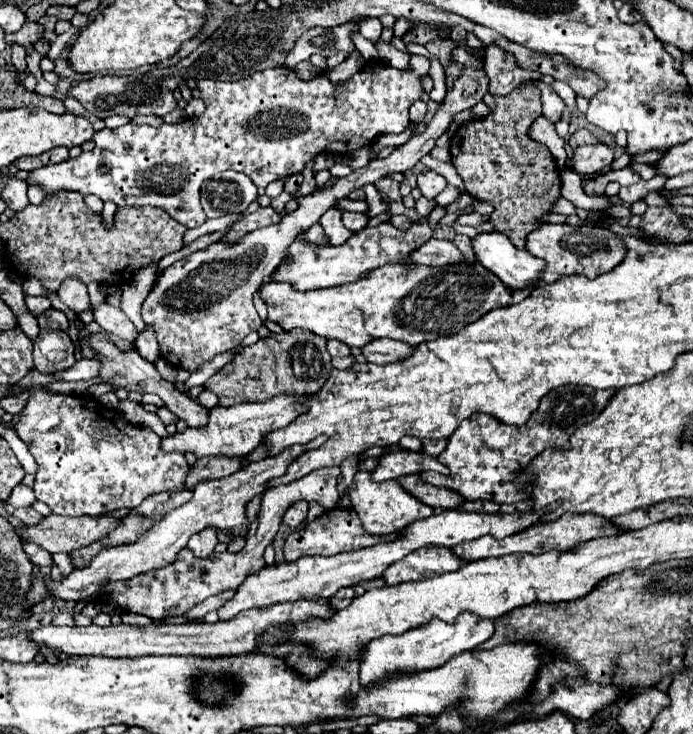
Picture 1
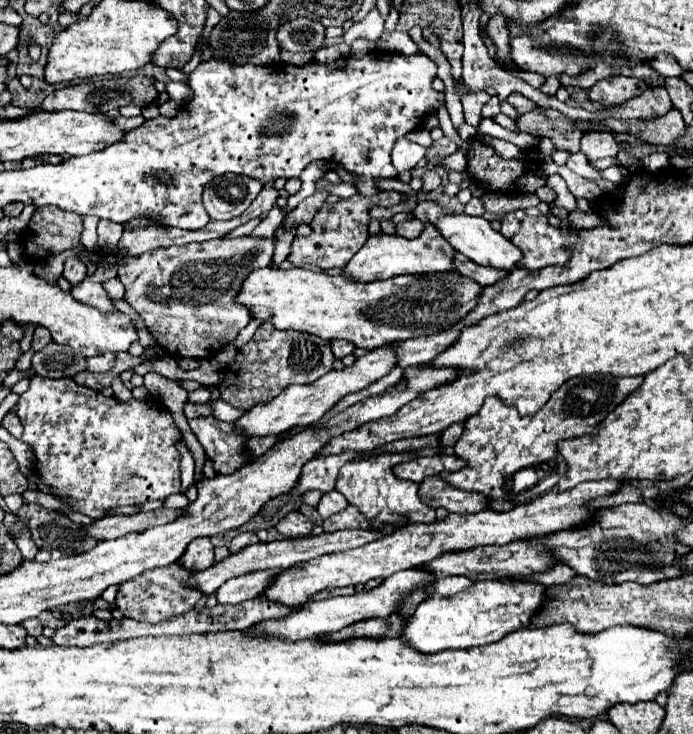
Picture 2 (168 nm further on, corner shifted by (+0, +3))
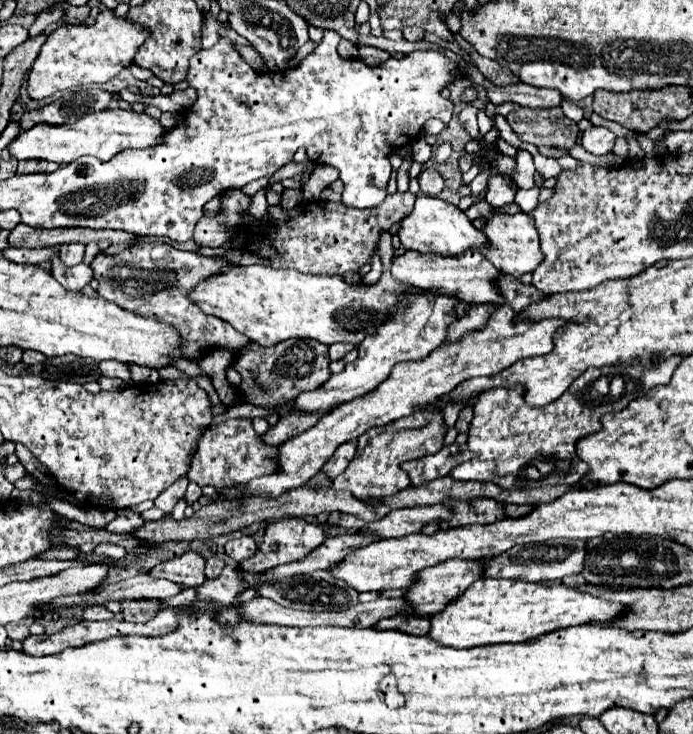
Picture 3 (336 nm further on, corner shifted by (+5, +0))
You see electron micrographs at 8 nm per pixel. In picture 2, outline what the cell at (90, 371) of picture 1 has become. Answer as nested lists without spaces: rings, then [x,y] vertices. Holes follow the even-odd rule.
[[[112,352],[92,356],[92,358],[86,360],[88,362],[88,372],[108,372],[114,366],[114,360],[116,360],[116,354],[112,354]]]

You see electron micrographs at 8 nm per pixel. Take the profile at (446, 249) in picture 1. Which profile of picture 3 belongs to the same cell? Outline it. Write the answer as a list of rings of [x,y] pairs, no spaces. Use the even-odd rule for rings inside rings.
[[[501,275],[501,279],[497,281],[497,289],[503,295],[503,299],[515,309],[515,313],[521,313],[531,303],[545,299],[545,293],[541,293],[539,289],[533,289],[533,285],[523,285],[519,279],[513,279],[507,275]]]

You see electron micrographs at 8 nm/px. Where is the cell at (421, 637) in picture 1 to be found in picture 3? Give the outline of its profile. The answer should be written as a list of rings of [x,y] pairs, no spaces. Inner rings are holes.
[[[481,579],[461,597],[451,601],[445,611],[431,617],[429,637],[447,647],[467,649],[493,643],[523,643],[557,629],[607,623],[625,615],[621,603],[605,601],[565,585],[539,585],[515,579]]]

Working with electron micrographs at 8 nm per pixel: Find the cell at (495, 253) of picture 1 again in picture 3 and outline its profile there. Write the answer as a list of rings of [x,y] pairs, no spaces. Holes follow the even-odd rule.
[[[417,195],[413,211],[399,223],[397,231],[401,245],[405,249],[421,251],[421,253],[439,253],[439,255],[461,255],[467,249],[485,247],[489,241],[487,237],[471,225],[467,215],[459,211],[455,205],[427,195]]]

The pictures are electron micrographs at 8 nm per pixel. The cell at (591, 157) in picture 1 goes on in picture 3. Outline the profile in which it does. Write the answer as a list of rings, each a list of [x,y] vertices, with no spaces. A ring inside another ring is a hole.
[[[597,125],[583,131],[583,135],[581,135],[581,145],[593,155],[611,153],[613,141],[615,141],[615,133],[609,131],[607,127],[597,127]]]

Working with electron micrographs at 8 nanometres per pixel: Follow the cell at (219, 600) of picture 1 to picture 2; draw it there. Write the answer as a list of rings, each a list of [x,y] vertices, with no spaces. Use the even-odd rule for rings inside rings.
[[[258,570],[258,572],[246,574],[246,576],[230,578],[216,590],[214,596],[216,596],[218,604],[238,604],[238,602],[256,598],[266,590],[270,580],[280,572],[282,570]]]

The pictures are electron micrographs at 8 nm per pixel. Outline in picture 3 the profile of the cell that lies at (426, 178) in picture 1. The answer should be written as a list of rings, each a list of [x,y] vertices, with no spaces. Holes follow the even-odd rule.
[[[423,169],[419,173],[417,181],[421,185],[421,193],[425,193],[425,195],[437,195],[443,189],[443,179],[435,169]]]

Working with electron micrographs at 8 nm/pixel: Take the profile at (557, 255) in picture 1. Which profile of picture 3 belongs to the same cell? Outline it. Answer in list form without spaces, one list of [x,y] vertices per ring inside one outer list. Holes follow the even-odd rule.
[[[515,213],[515,215],[495,215],[491,217],[485,227],[481,229],[485,237],[489,239],[489,247],[485,247],[485,257],[491,259],[491,263],[501,269],[503,273],[509,273],[513,277],[521,277],[523,273],[533,271],[541,259],[543,253],[539,249],[539,235],[533,225],[533,217],[525,213]]]

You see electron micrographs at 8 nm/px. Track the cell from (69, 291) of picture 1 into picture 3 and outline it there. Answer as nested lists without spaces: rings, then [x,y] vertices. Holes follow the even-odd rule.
[[[63,243],[59,247],[59,257],[65,265],[77,265],[83,261],[83,253],[85,253],[85,245],[83,243]]]

